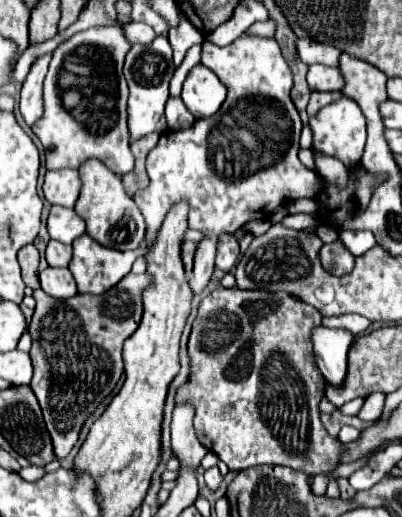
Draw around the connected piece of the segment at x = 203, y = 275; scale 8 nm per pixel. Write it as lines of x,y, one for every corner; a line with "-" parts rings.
243,33
227,47
203,43
201,63
209,67
227,87
225,103
213,117
199,119
191,129
161,133
159,143
151,149
147,157
147,173
151,183
147,189
139,191
133,197
145,217
147,223
145,239
149,243
153,243
157,229
161,227
169,207
181,199
189,201
189,228
199,229
207,235
203,243
199,243
197,247
193,279
189,281
191,291
195,295
201,293
211,279
211,273
215,269
215,245
221,233
235,233
241,225
245,225
251,219
267,219
279,205
291,203
301,197
315,197
317,193
321,193
321,187
325,185
321,175
317,171
309,171
297,157
301,119
289,97
293,75
275,39

